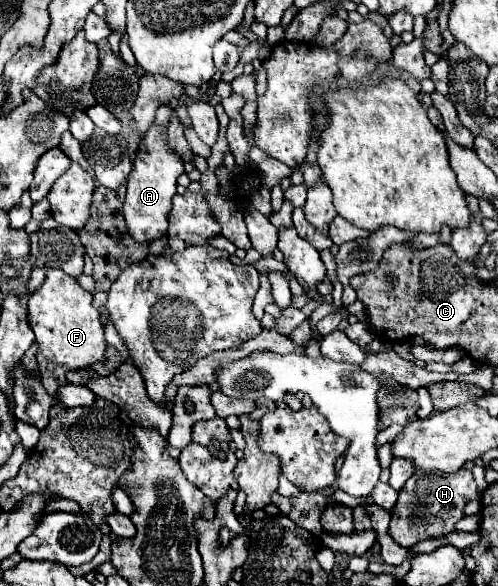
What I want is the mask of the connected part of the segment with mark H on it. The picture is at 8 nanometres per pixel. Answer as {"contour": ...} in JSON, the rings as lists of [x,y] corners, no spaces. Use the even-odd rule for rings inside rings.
{"contour":[[[460,468],[454,474],[428,474],[428,472],[420,474],[420,472],[416,472],[404,484],[404,488],[398,492],[398,502],[390,510],[392,520],[390,520],[388,534],[394,538],[394,542],[398,542],[404,548],[412,548],[420,540],[442,538],[454,530],[458,520],[464,518],[464,506],[470,500],[474,500],[476,496],[478,496],[478,486],[476,486],[470,470]],[[418,482],[420,482],[420,488],[424,490],[424,498],[418,496],[418,490],[416,490]],[[418,506],[428,508],[428,510],[416,510]]]}

